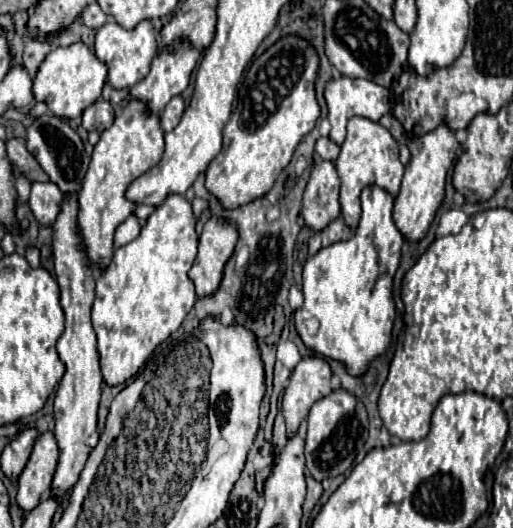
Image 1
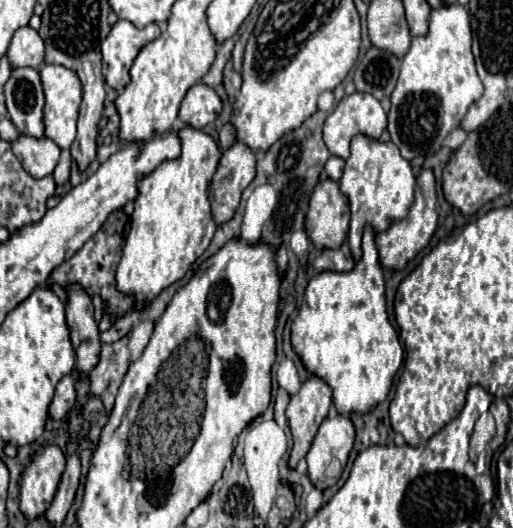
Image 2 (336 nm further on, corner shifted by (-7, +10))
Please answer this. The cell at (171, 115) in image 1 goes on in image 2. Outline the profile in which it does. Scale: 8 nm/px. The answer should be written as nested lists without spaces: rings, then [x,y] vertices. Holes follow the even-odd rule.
[[[198,82],[184,96],[178,118],[182,120],[182,124],[204,128],[206,124],[212,124],[220,112],[222,112],[220,96],[214,92],[214,88]]]

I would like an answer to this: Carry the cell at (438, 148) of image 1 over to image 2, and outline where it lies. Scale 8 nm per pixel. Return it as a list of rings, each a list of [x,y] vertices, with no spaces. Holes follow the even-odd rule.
[[[422,170],[416,180],[416,198],[408,216],[400,222],[394,222],[386,232],[376,234],[376,248],[380,256],[380,266],[388,270],[402,270],[432,238],[438,224],[436,212],[436,182],[432,170]]]

